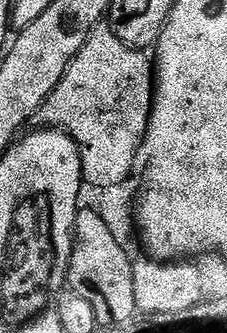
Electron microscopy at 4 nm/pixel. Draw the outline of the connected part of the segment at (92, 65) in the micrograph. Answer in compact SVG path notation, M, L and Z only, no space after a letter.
M100 26L89 34L85 46L73 58L65 70L59 85L49 94L49 98L39 107L37 117L40 125L58 128L67 132L80 146L83 163L83 179L93 186L117 186L128 183L131 171L136 171L141 156L143 140L147 137L147 123L151 117L151 97L155 90L153 64L146 51L130 48L110 27Z

